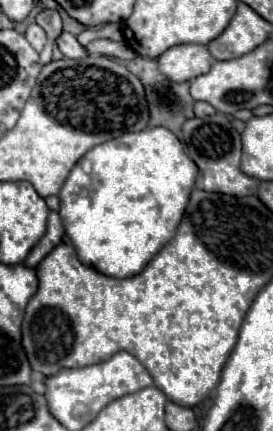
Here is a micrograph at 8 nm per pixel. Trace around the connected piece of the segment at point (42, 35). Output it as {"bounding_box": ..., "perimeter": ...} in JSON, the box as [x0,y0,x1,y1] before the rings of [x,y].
{"bounding_box":[26,22,46,52],"perimeter":[[[32,22],[32,24],[28,24],[28,28],[26,28],[26,40],[34,46],[34,50],[42,52],[42,48],[44,48],[44,44],[46,44],[46,32],[44,32],[36,22]]]}

